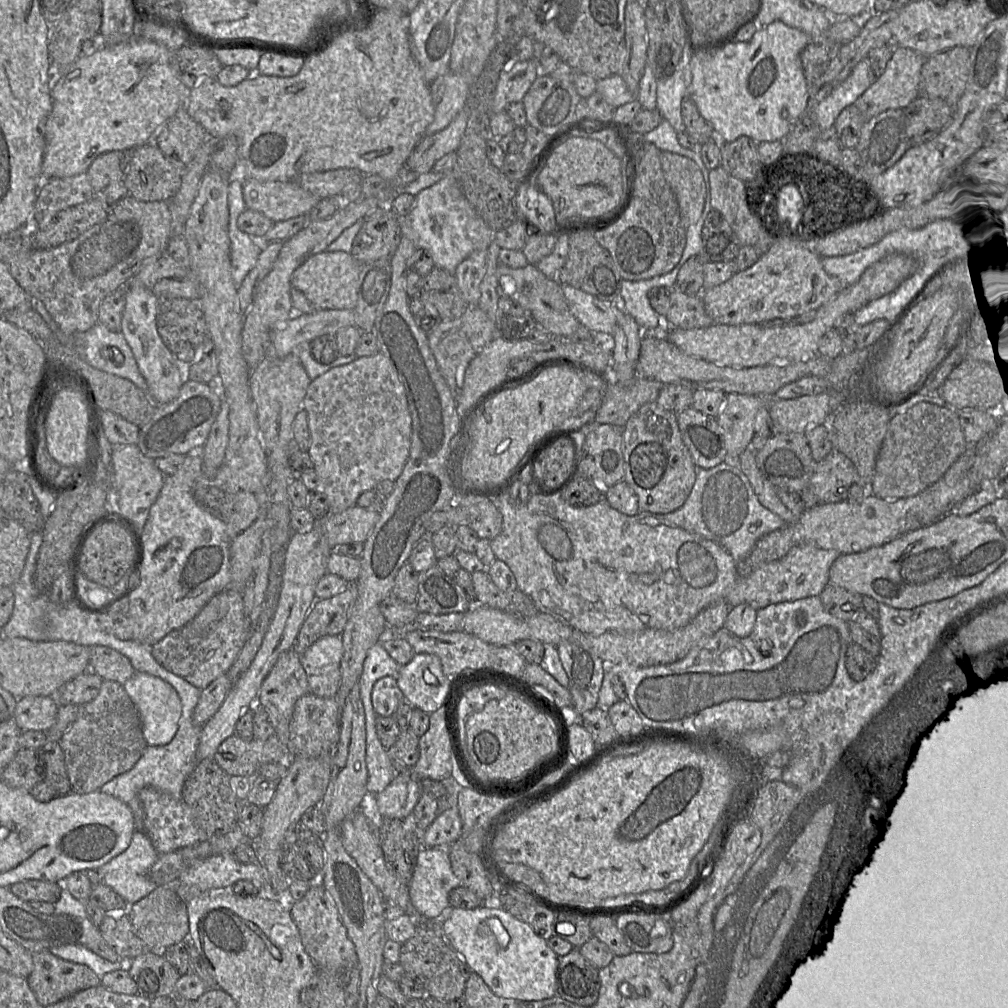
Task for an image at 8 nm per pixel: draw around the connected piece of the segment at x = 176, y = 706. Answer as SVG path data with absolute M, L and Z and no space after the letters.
M135 672L123 686L139 712L146 743L148 745L169 743L178 730L182 712L181 701L176 690L161 678L143 672Z

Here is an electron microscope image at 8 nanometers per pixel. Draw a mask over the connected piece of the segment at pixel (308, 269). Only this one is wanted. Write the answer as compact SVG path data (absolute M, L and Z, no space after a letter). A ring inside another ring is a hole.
M323 251L305 260L292 274L291 286L313 304L316 310L353 310L358 300L360 263L344 251Z

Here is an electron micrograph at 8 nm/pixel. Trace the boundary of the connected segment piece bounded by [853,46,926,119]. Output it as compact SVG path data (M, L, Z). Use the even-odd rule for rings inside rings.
M894 46L893 54L882 75L853 103L866 119L890 109L903 109L921 94L921 68L926 57L901 46Z

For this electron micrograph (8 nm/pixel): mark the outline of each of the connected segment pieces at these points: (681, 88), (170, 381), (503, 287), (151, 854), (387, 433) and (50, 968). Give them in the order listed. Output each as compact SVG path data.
M685 50L673 75L668 79L656 81L656 109L662 119L667 120L677 133L684 132L685 124L681 116L681 104L683 98L689 94L690 88L689 58Z
M129 281L124 286L125 308L122 315L121 333L130 347L138 369L147 382L147 392L156 405L175 399L181 386L187 381L185 364L176 360L163 343L156 327L159 298L139 283Z
M528 263L521 268L511 268L499 264L496 270L496 291L499 297L516 301L529 310L537 324L553 334L571 336L583 326L571 312L560 282L546 277L536 265Z
M134 831L129 846L97 870L102 882L132 905L159 887L148 877L158 855L147 834Z
M378 352L373 356L359 357L351 363L332 368L312 380L307 387L302 402L302 408L307 412L308 429L311 437L308 453L313 461L313 469L320 482L320 490L327 497L330 514L340 513L355 505L357 498L363 492L373 489L378 482L382 480L396 481L399 477L410 451L411 416L408 409L404 386L389 359L381 352Z
M50 951L32 953L32 959L33 971L27 982L43 1007L101 984L88 966L63 960Z

